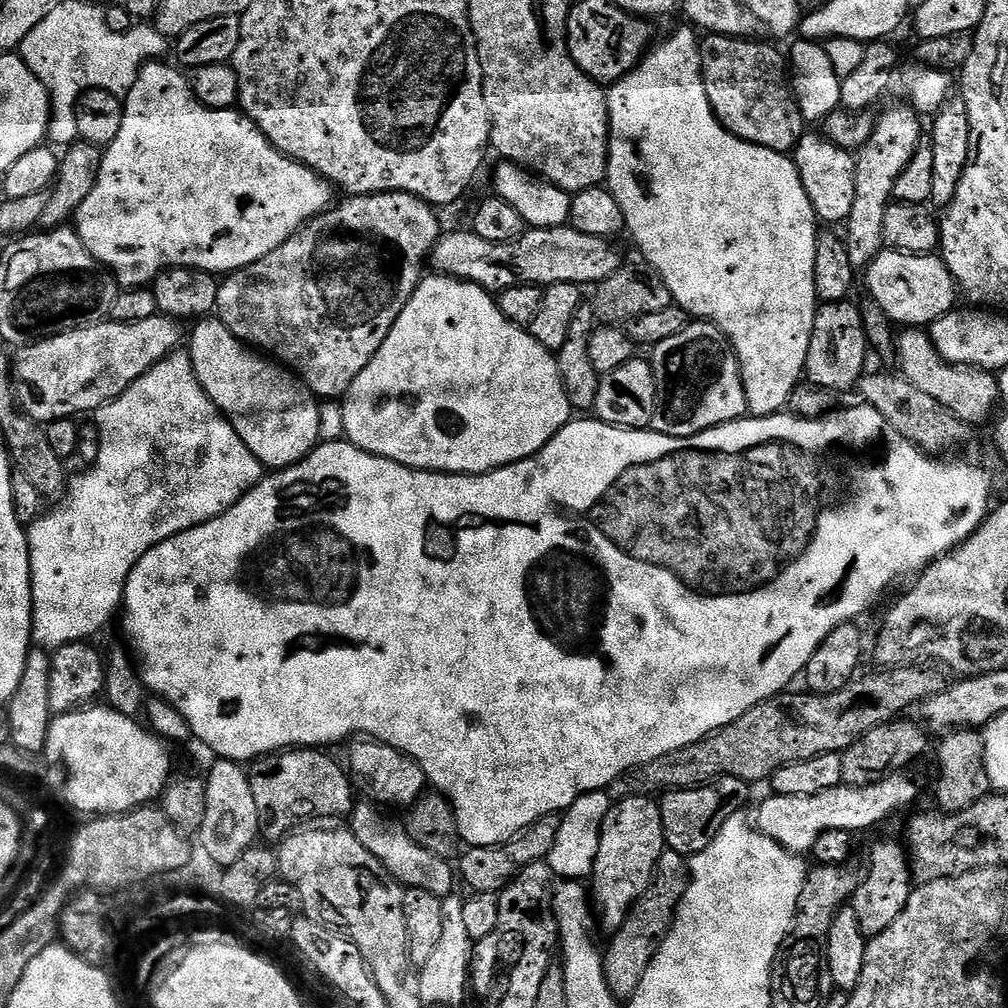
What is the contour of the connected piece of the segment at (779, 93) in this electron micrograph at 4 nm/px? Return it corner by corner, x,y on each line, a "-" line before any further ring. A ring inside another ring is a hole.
708,34
700,40
700,65
702,66
702,78
706,86
706,98
710,98
710,106
714,110
714,114
718,118
720,125
730,134
737,136
739,140
750,142
754,146
762,146
766,150
774,150
775,152
791,153
795,149
797,142
806,134
806,121
802,118
802,114
798,110
798,102
792,93
790,83
790,68
786,63
785,53
779,52
772,44
759,44
756,38
737,38
735,36
718,36

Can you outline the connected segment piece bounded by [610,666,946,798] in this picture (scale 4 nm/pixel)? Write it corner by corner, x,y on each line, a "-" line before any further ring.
901,666
887,670
876,670
873,676
861,675
853,679
842,690
837,692
822,692
809,694
807,691
785,691
779,696
771,696
754,706
742,718
730,722
730,726
712,732
706,738
694,742
677,752
662,754
662,758
654,758
654,762
645,764
643,768
633,771
627,776
621,776
610,786
613,797
623,798
633,794
644,794
651,790
656,794
676,792
679,788
701,788
704,784
711,784
721,776
733,776
744,780
750,786
756,786
759,780
771,781
778,769
787,764
802,762
810,758
818,758
822,754
831,752
844,753
854,742
858,742
870,730
880,724
891,724
901,715
903,708
919,706
929,700
934,694
943,692
946,687
945,673
932,666

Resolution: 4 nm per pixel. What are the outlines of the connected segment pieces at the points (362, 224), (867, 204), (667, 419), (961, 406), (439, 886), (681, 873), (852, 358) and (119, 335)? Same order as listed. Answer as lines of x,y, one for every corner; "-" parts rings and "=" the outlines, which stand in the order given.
375,192
373,196
348,196
340,205
338,204
329,207
328,211
323,212
321,216
315,216
309,220
291,238
282,242
282,246
278,246
278,250
270,250
270,254
266,254
266,258
258,258
258,262
254,262
250,266
227,273
220,280
215,311
215,315
224,323
226,330
230,330
230,334
234,334
243,344
267,354
273,361
287,366
299,377
304,387
310,389
317,397
343,398
348,395
354,378
358,378
358,374
362,374
362,370
366,370
366,366
372,361
374,354
378,354
378,350
382,346
382,342
386,342
394,322
398,322
398,314
402,314
406,302
410,302
414,290
424,279
426,275
424,264
426,268
432,248
442,235
440,220
436,217
437,209
418,196
411,196
408,192
=
892,108
878,116
870,138
859,149
855,157
856,177
854,178
854,206
850,210
846,221
848,236
846,243
850,262
857,270
867,269
874,262
878,253
885,251
884,223
886,210
893,203
892,191
894,182
898,182
898,174
910,166
910,158
919,150
922,137
920,137
921,117
915,108
=
689,322
682,330
682,334
674,334
674,338
658,342
651,352
650,363
658,390
656,413
650,425
651,431
686,438
702,434
720,424
745,419
749,415
744,379
740,373
740,359
732,349
731,342
725,338
724,331
716,325
707,322
=
912,326
901,332
904,333
901,336
899,333
894,340
894,360
900,363
899,375
909,380
918,390
922,390
922,394
930,394
930,398
934,398
934,402
941,404
948,412
953,412
964,424
975,426
975,424
986,423
988,415
992,411
993,415
998,408
1000,390
997,377
987,368
975,368
969,364
951,364
948,360
944,360
938,354
936,347
933,346
931,335
919,327
=
362,800
353,805
348,826
358,842
378,858
403,887
426,890
427,893
441,898
451,895
454,878
456,879
453,865
444,857
435,855
428,848
414,842
401,821
398,823
379,812
379,807
371,801
=
666,850
660,855
656,874
652,877
652,884
628,913
627,922
611,937
612,945
609,946
608,953
602,957
602,963
606,982
617,1000
627,1002
631,1000
634,990
638,990
638,982
642,982
642,974
646,974
657,948
660,947
661,940
667,936
672,926
676,908
688,889
689,875
686,857
=
852,302
821,303
816,309
814,330
810,338
810,350
804,363
807,383
817,384
819,388
825,388
837,394
848,392
851,388
853,391
859,385
861,376
865,375
866,367
864,368
864,363
868,360
868,352
870,353
870,345
864,329
863,311
859,307
856,309
=
156,315
154,318
146,318
146,322
134,322
133,324
117,324
115,322
105,322
102,324
95,324
89,328
82,330
74,330
66,334
58,334
54,338
46,338
38,341
37,344
25,344
19,349
20,353
15,353
14,363
12,365
12,379
16,389
16,403
20,406
20,411
25,412
30,419
39,422
41,425
47,426
53,420
66,420
69,418
79,417
79,412
88,412
88,414
95,413
97,408
101,408
103,404
108,401
118,398
128,387
133,384
138,378
142,378
142,374
150,371
158,362
162,362
171,354
181,347
180,344
185,343
186,332
183,332
181,321
174,320
170,316

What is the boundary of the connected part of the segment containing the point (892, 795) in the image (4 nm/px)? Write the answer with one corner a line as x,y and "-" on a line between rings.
886,774
878,782
861,788
841,786
822,790
822,794
813,796
769,795
769,800
762,801
756,812
755,827
779,842
783,848
789,848
797,854
811,853
814,842
818,842
826,830
846,830
859,834
887,816
902,811
916,796
915,782
904,775
908,774

